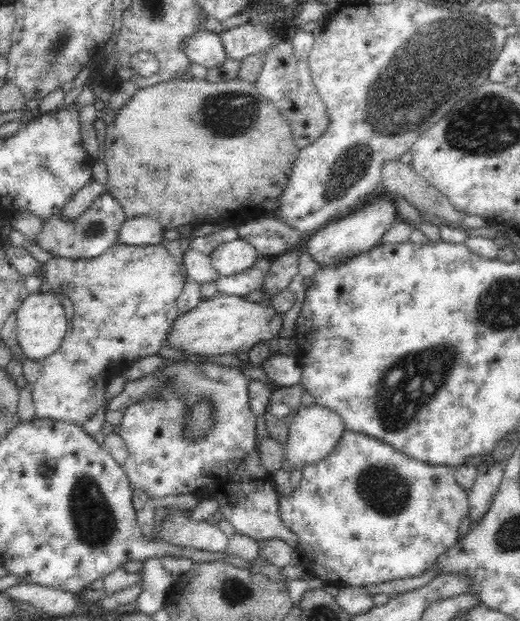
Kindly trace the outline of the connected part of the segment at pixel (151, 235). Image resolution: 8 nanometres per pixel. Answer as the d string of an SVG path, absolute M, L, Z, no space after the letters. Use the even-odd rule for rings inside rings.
M132 217L119 229L118 241L124 245L156 245L163 240L165 230L157 219Z

